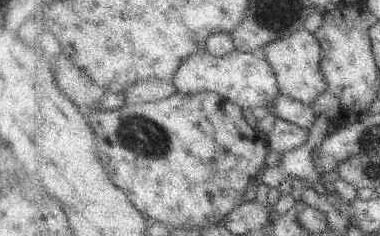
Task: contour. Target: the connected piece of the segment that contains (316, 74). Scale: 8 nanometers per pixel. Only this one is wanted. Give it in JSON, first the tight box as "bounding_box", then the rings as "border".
{"bounding_box":[264,30,329,105],"border":[[[303,30],[289,36],[289,38],[269,44],[264,50],[267,54],[267,60],[273,64],[273,69],[279,76],[279,84],[281,84],[283,94],[287,94],[295,100],[301,100],[305,104],[313,105],[327,92],[329,82],[323,72],[324,45],[315,34],[309,30]]]}

